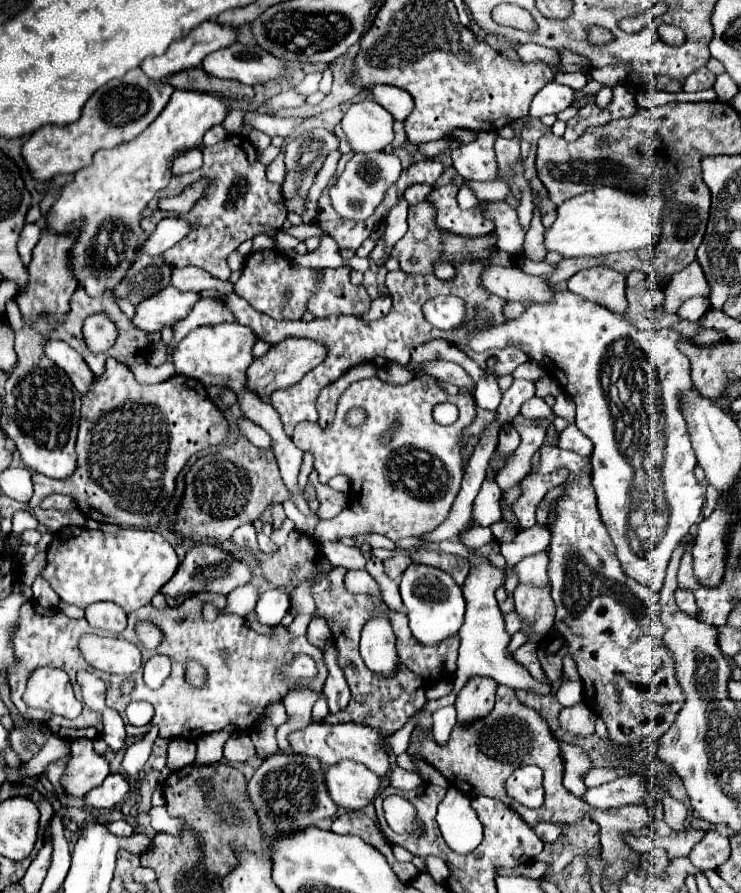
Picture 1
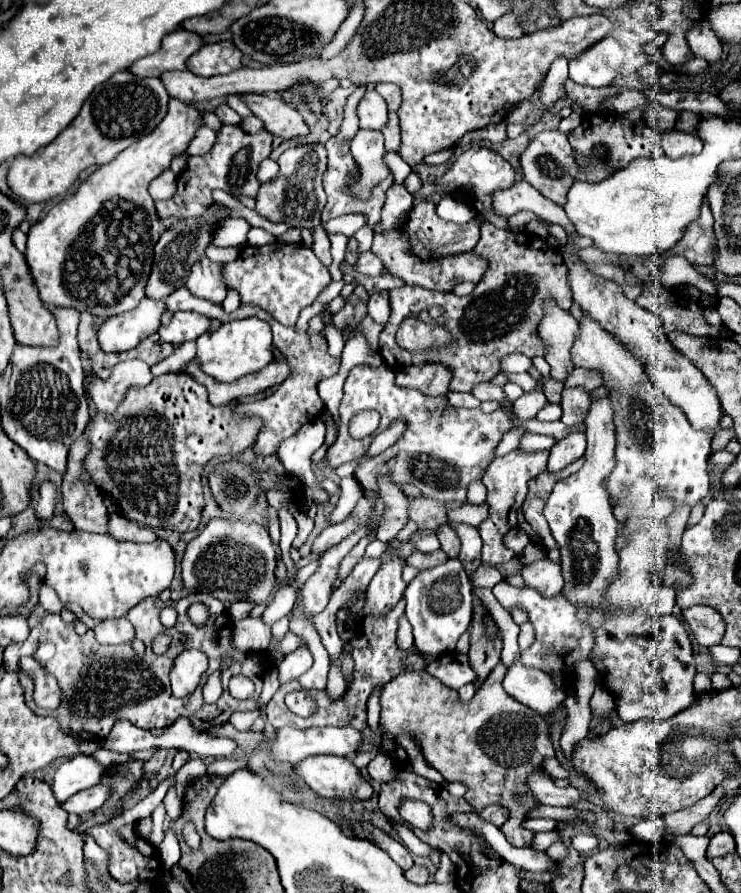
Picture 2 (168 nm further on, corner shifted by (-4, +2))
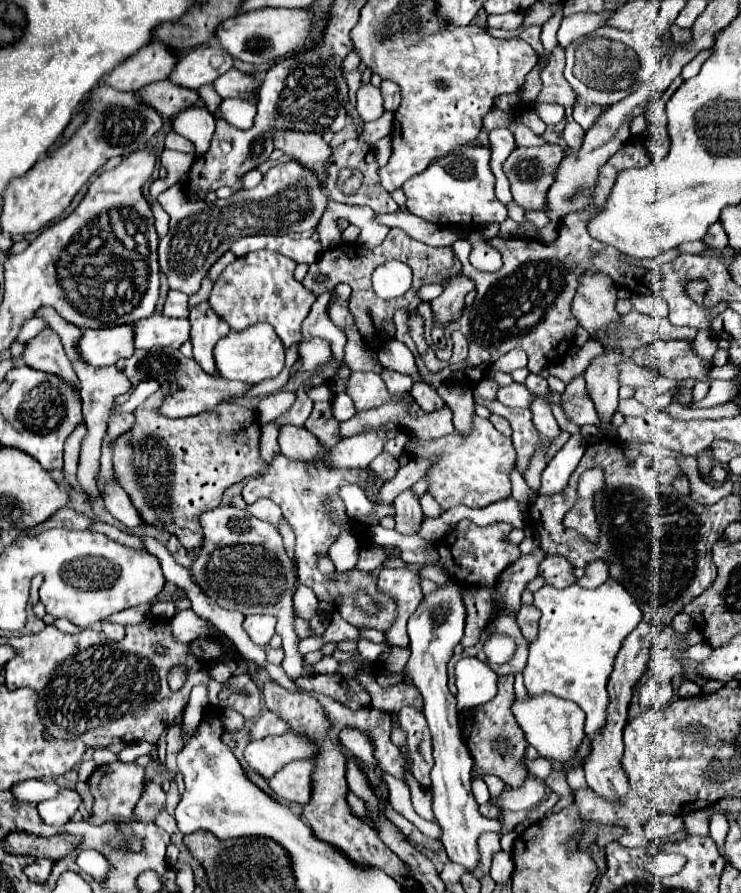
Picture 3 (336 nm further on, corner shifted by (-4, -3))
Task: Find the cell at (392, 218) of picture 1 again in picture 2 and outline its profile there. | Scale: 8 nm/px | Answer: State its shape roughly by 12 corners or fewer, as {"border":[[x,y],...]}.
{"border":[[385,152],[395,182],[411,172],[407,164],[395,152]]}

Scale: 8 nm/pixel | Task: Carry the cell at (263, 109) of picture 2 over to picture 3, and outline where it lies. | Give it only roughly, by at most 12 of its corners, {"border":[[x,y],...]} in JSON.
{"border":[[279,129],[275,149],[319,173],[331,147],[317,133]]}

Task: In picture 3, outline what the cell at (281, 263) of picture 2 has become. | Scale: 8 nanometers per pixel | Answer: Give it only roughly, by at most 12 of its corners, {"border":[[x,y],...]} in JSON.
{"border":[[281,253],[239,257],[209,305],[233,331],[259,321],[289,345],[317,299]]}

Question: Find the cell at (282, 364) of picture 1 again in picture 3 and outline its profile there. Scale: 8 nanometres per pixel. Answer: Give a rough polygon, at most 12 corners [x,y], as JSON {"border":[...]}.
{"border":[[137,349],[115,363],[129,379],[173,379],[159,413],[189,417],[251,385],[209,375],[179,349]]}

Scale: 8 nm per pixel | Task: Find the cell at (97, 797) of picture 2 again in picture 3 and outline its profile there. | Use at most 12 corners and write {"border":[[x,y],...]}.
{"border":[[77,791],[37,805],[49,825],[65,825],[83,803]]}

